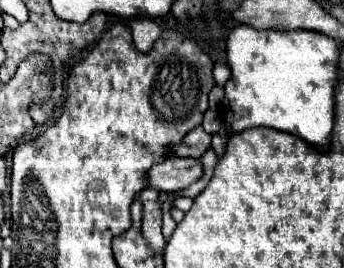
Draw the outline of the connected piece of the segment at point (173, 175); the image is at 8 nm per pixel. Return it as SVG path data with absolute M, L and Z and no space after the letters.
M171 156L161 164L155 164L147 178L149 186L165 190L165 192L177 192L199 180L203 174L203 166L195 158L177 158Z

